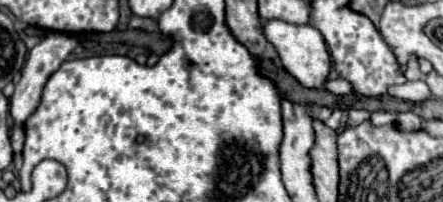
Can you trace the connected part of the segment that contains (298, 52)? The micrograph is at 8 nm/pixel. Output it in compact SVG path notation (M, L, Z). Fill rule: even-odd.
M270 19L262 25L262 31L264 31L266 39L278 51L284 69L292 77L296 77L304 87L322 87L324 85L328 71L330 71L330 55L328 55L326 43L318 29L314 29L312 25L294 25L294 23Z

